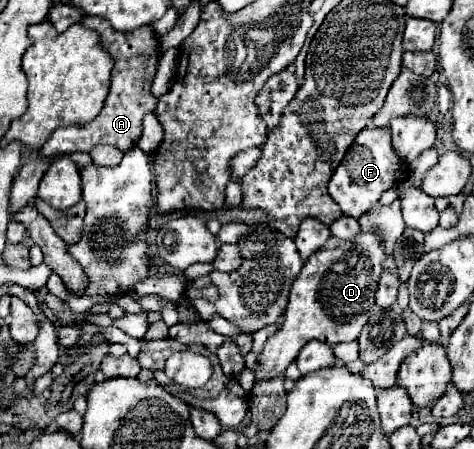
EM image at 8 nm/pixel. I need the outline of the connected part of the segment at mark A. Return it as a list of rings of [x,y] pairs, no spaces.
[[[86,16],[82,20],[84,28],[92,28],[100,34],[102,48],[112,56],[114,68],[112,68],[112,80],[110,80],[110,92],[106,96],[106,104],[102,112],[86,124],[66,126],[52,132],[48,142],[42,146],[40,156],[56,156],[56,154],[70,154],[70,152],[90,152],[98,144],[110,144],[114,148],[120,148],[122,152],[134,148],[142,136],[142,120],[148,112],[156,110],[158,98],[152,96],[152,80],[156,74],[160,48],[158,38],[152,30],[152,26],[136,28],[134,32],[116,32],[112,26],[102,18]]]

